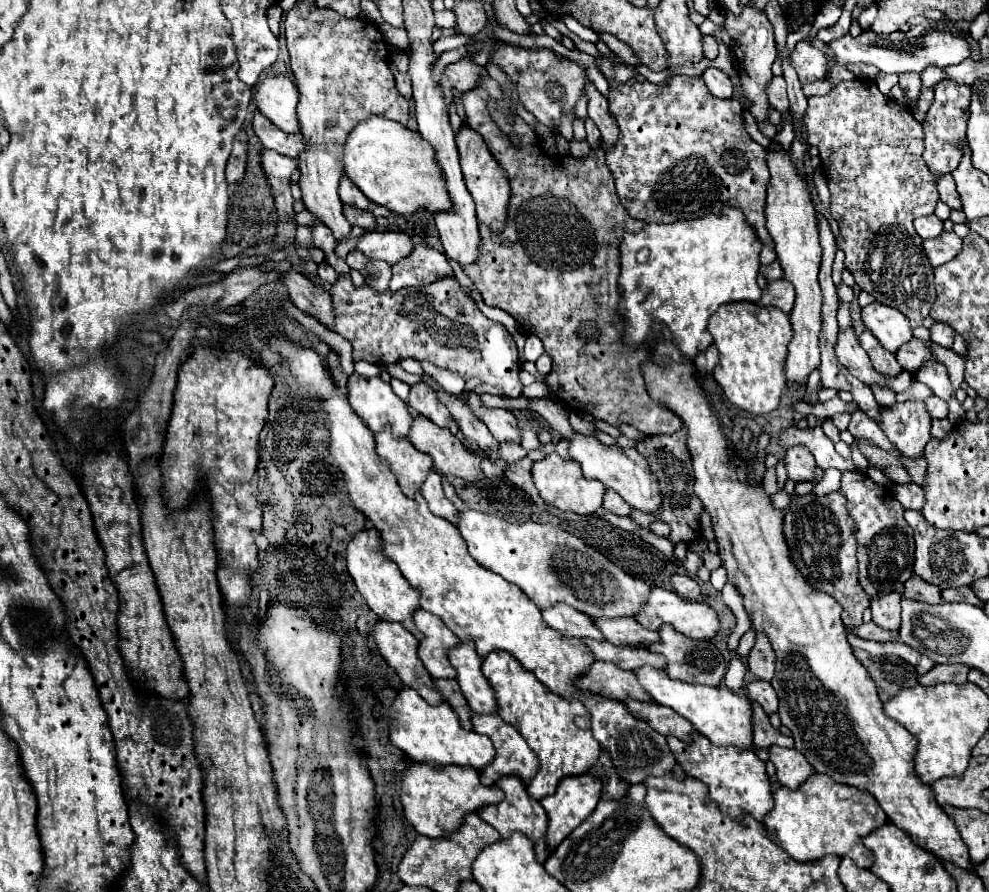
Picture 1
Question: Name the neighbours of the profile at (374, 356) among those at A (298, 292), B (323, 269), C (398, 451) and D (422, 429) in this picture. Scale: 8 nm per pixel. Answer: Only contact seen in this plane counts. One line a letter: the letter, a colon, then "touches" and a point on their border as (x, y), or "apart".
A: touches (328, 292)
B: touches (324, 281)
C: apart
D: apart

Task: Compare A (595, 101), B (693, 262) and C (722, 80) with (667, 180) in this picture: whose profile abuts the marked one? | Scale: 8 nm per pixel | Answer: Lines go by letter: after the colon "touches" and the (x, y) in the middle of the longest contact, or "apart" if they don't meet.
A: touches (615, 123)
B: touches (685, 219)
C: touches (710, 91)

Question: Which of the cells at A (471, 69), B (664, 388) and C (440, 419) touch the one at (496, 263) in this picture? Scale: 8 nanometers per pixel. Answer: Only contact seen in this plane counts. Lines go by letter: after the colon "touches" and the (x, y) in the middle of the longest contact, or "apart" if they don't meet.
A: touches (475, 86)
B: touches (650, 394)
C: apart

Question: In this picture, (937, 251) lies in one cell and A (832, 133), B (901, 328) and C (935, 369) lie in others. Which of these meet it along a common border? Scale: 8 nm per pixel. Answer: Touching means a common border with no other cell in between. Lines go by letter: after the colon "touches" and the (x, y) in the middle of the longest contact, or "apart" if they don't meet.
A: touches (926, 255)
B: apart
C: apart

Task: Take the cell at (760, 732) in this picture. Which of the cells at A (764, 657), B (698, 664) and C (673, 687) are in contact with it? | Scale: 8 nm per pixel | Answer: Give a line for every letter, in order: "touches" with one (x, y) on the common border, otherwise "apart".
A: apart
B: apart
C: touches (751, 721)

